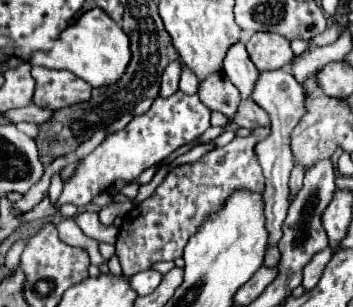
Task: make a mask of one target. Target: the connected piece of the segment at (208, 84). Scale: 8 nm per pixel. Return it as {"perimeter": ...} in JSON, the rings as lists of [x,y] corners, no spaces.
{"perimeter":[[[223,72],[213,74],[199,84],[199,98],[211,112],[221,112],[227,118],[235,116],[241,102],[239,90],[229,82]]]}

